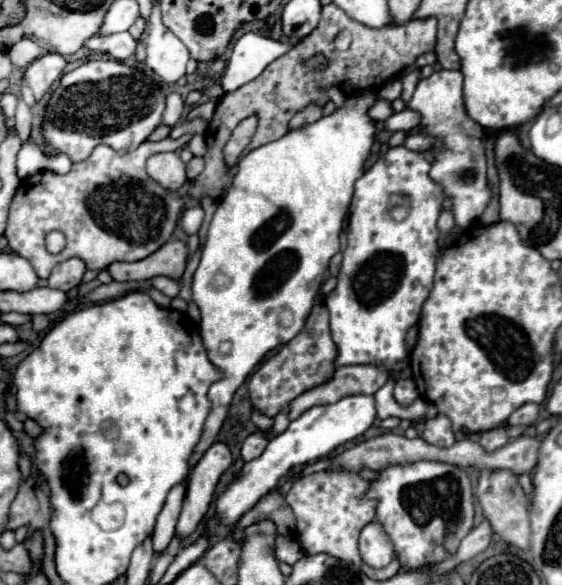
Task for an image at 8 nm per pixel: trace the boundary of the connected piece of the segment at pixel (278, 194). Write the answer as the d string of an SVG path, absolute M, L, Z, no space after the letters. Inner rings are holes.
M362 91L354 97L348 97L346 105L336 109L330 117L322 117L312 125L288 131L282 139L266 143L240 159L238 173L212 217L202 259L192 281L192 299L200 309L202 341L208 351L208 359L216 369L222 371L222 377L214 381L208 391L212 411L192 453L190 469L194 469L198 459L202 459L202 455L216 443L216 435L228 415L232 395L252 373L252 369L264 359L266 353L288 343L304 327L314 305L314 297L322 285L322 277L328 269L328 261L340 249L342 219L348 211L354 183L364 173L362 167L374 143L376 127L368 117L368 107L374 101L376 95L372 91ZM216 275L226 277L222 287L214 285ZM224 341L232 343L232 349L226 355L220 353L220 343Z

